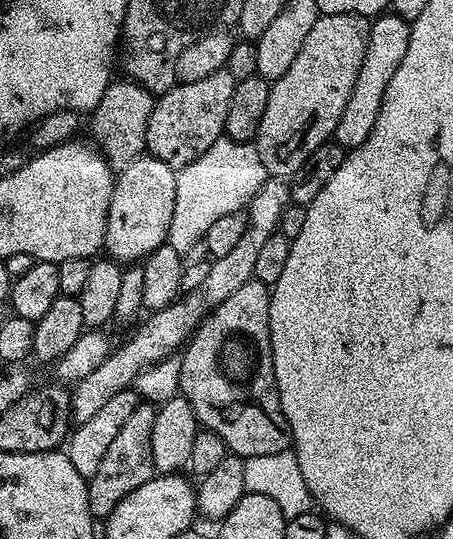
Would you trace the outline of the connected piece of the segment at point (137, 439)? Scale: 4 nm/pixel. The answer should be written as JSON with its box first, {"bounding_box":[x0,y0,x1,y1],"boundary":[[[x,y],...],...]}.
{"bounding_box":[87,401,157,519],"boundary":[[[141,401],[126,419],[123,428],[118,431],[118,437],[111,442],[106,456],[102,456],[102,464],[98,464],[98,472],[94,472],[94,476],[87,479],[88,503],[93,519],[107,518],[110,512],[114,512],[118,500],[130,496],[134,488],[142,488],[142,484],[149,482],[157,473],[156,465],[152,463],[152,449],[150,448],[150,436],[154,436],[156,412],[157,407],[153,403]]]}

